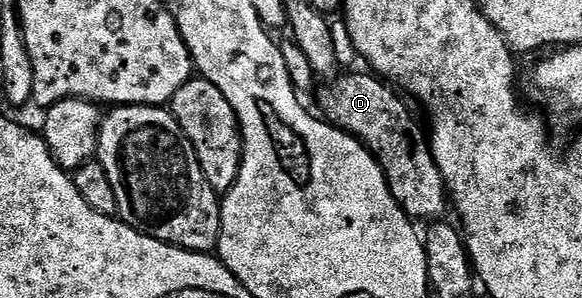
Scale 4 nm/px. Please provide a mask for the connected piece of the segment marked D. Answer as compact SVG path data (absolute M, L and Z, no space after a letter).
M367 72L368 74L345 73L336 76L328 84L332 85L324 91L324 114L322 113L322 116L328 122L334 123L338 128L342 129L344 133L351 134L352 137L366 145L367 149L375 156L375 161L381 167L393 199L406 211L408 217L412 219L418 219L418 217L431 217L427 219L442 218L446 214L443 212L449 209L449 194L445 179L441 175L441 167L437 167L437 159L433 159L431 142L424 126L422 129L415 122L414 115L407 110L406 103L402 101L404 98L386 80L380 79L370 72Z

